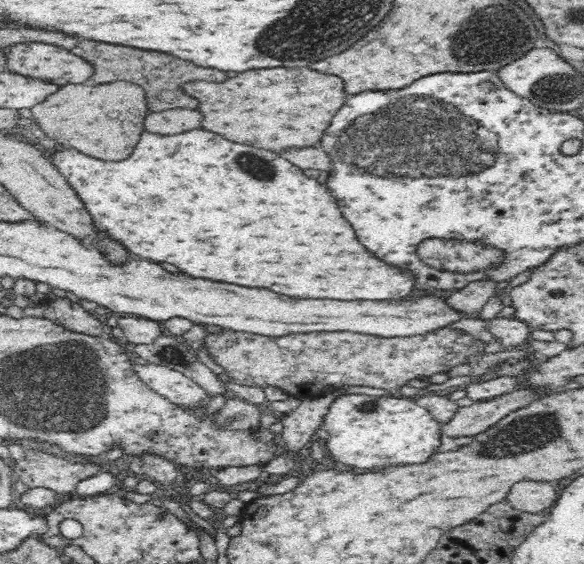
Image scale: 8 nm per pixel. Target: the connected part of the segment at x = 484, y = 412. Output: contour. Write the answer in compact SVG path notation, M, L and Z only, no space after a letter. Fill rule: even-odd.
M513 390L495 399L475 402L472 406L459 408L453 418L440 428L440 436L447 438L476 437L491 430L511 411L527 406L533 399L526 392Z

